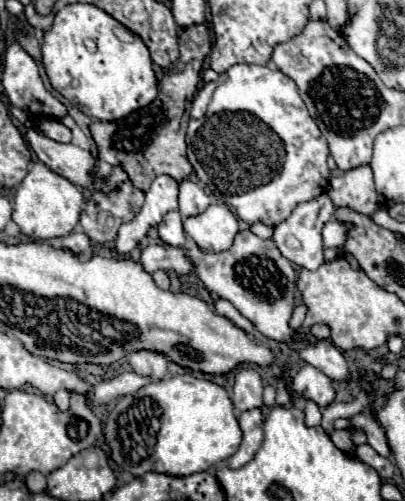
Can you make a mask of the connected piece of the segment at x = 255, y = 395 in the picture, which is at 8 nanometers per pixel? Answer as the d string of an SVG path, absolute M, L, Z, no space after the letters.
M240 370L236 374L236 384L234 384L234 394L232 394L232 402L240 412L246 410L254 410L254 408L262 408L262 380L258 376L258 372L254 370Z

